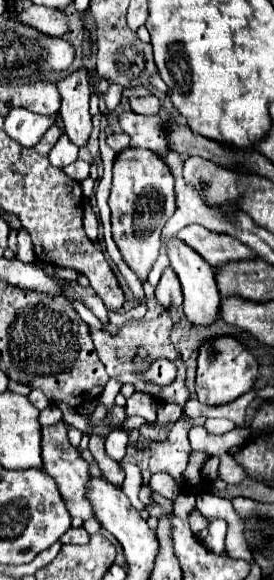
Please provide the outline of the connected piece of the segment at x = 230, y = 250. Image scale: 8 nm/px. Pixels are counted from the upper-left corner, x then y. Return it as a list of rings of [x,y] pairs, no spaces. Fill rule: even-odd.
[[[197,224],[185,226],[181,232],[177,232],[177,238],[183,240],[185,244],[191,244],[191,248],[195,248],[195,252],[199,252],[213,268],[227,262],[257,258],[257,254],[249,246],[235,240],[233,236],[217,234]]]

